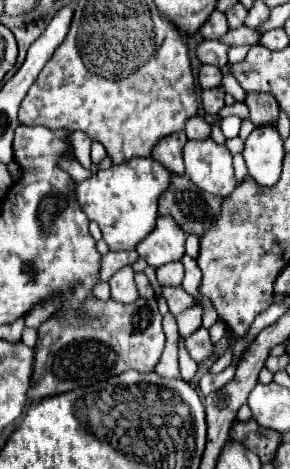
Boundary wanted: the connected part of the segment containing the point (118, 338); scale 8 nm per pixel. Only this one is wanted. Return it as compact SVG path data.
M92 297L84 301L80 311L86 317L94 317L94 321L80 323L76 327L64 327L60 319L52 315L40 325L38 343L34 347L36 359L32 383L28 389L30 401L40 401L48 395L92 385L100 377L110 379L128 369L148 373L160 361L166 337L156 299L140 297L134 303L118 303L114 299L100 301L98 297Z

